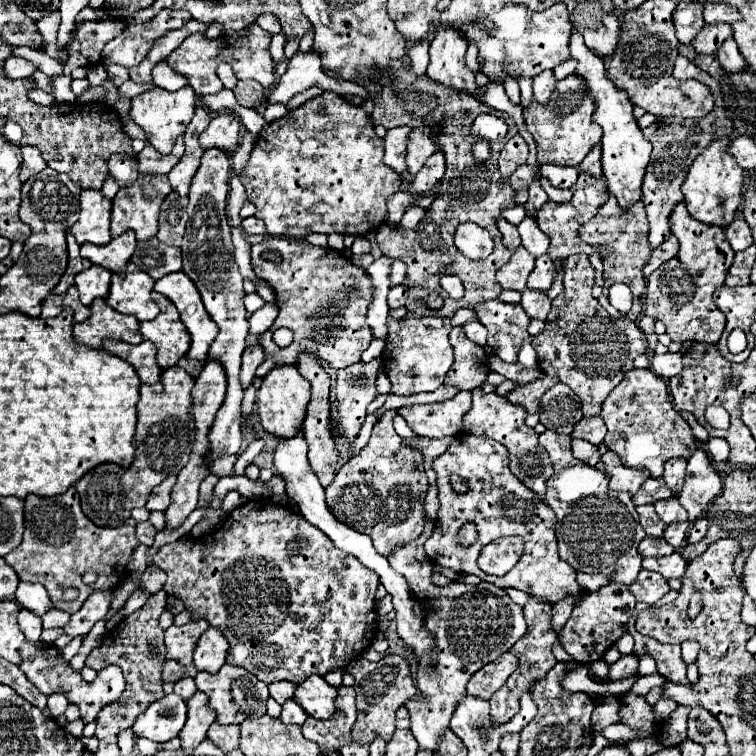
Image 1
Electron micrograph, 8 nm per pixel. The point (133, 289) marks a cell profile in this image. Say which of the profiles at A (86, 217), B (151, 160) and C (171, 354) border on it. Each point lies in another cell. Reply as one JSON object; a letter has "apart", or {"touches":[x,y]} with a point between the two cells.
{"A":"apart","B":"apart","C":{"touches":[156,305]}}

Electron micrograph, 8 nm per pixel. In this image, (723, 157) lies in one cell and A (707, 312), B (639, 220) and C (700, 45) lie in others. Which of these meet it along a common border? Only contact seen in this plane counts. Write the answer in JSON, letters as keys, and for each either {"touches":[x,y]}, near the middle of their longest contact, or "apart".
{"A":{"touches":[697,219]},"B":"apart","C":"apart"}

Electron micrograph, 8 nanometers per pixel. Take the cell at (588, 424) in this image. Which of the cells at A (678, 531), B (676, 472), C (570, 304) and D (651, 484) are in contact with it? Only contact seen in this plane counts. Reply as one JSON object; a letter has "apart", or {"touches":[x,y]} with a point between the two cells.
{"A":"apart","B":"apart","C":{"touches":[591,417]},"D":"apart"}

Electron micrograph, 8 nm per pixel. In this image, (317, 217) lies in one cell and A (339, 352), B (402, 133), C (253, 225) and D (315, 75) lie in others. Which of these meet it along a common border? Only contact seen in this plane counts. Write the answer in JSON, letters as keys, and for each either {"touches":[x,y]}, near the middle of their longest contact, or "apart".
{"A":{"touches":[285,237]},"B":{"touches":[385,163]},"C":{"touches":[262,221]},"D":{"touches":[333,91]}}

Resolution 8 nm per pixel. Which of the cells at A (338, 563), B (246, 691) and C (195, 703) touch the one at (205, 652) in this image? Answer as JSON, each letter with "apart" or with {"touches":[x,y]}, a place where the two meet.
{"A":{"touches":[226,639]},"B":{"touches":[212,672]},"C":"apart"}

